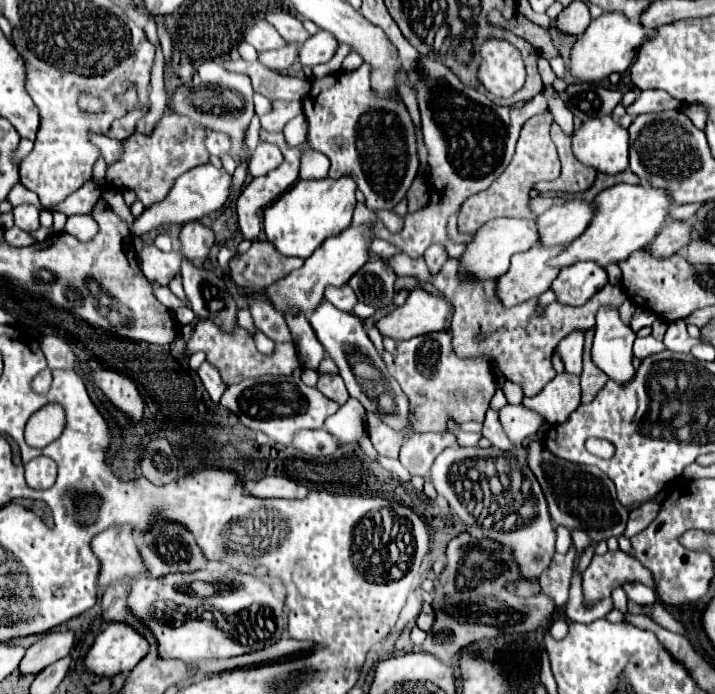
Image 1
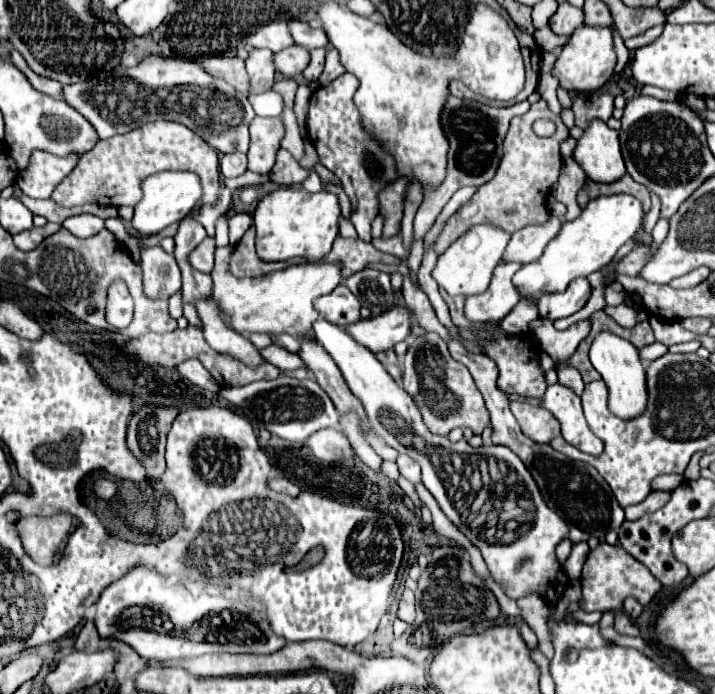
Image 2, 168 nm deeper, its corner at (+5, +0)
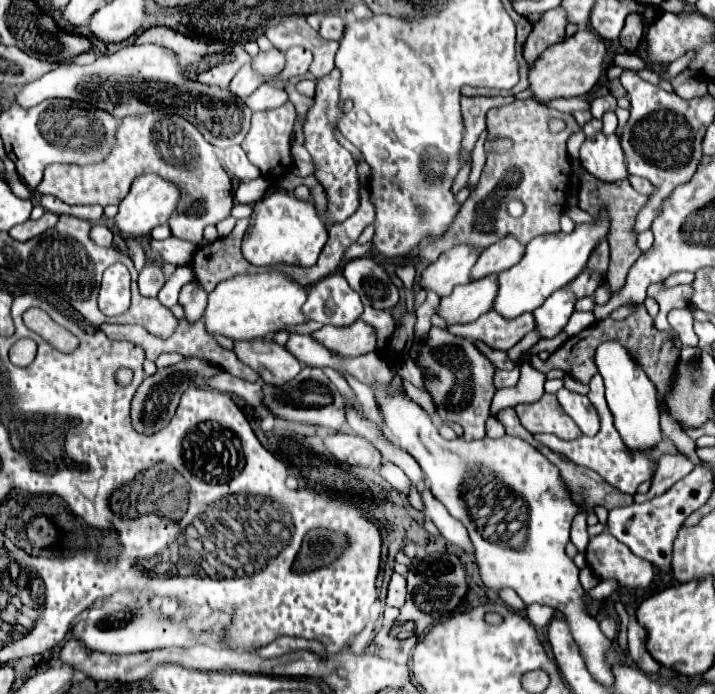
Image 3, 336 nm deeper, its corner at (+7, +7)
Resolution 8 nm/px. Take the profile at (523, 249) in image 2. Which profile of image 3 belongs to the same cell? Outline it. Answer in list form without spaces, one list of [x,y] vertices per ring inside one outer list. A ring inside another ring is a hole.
[[[506,236],[478,256],[478,262],[472,268],[472,280],[480,280],[482,276],[490,274],[500,274],[512,268],[520,260],[520,256],[524,256],[524,246],[514,240],[514,236]]]

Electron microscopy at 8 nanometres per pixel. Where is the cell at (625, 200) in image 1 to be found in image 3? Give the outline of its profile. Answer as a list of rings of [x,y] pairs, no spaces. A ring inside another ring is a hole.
[[[604,212],[600,218],[596,218],[592,224],[580,224],[574,228],[572,234],[558,232],[554,236],[536,236],[526,244],[522,260],[512,266],[510,270],[498,274],[498,294],[492,304],[492,310],[498,312],[502,318],[518,318],[524,312],[534,312],[538,306],[544,304],[544,300],[564,288],[568,282],[572,282],[586,266],[592,250],[598,246],[602,238],[606,238],[610,230],[608,214]]]

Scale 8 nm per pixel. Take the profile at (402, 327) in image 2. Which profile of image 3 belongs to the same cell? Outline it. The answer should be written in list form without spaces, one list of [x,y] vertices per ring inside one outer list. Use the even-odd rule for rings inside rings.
[[[358,320],[348,328],[324,326],[312,332],[310,336],[316,338],[320,344],[324,344],[328,350],[342,356],[362,356],[376,350],[376,334],[362,320]]]

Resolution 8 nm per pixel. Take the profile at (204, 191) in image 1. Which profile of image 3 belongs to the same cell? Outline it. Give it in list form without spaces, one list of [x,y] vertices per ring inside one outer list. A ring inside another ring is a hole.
[[[156,174],[138,176],[132,182],[132,188],[126,194],[126,198],[118,204],[118,214],[114,218],[114,224],[116,224],[118,232],[124,234],[126,238],[144,238],[150,234],[152,228],[168,222],[170,214],[176,210],[178,198],[180,198],[180,190],[172,182],[162,180]]]

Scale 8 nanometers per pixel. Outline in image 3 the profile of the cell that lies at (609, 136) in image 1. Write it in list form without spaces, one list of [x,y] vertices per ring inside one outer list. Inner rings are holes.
[[[600,132],[596,140],[586,140],[580,148],[580,162],[594,178],[604,182],[616,182],[628,176],[626,158],[616,134],[604,136]]]

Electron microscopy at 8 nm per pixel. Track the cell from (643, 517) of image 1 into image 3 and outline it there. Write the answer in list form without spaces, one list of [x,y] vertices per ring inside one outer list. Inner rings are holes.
[[[678,452],[678,454],[662,454],[660,462],[658,462],[656,476],[652,480],[650,492],[648,494],[636,494],[634,500],[636,502],[646,502],[646,500],[652,500],[654,496],[664,494],[674,482],[678,482],[680,478],[684,478],[692,470],[694,470],[692,460],[688,456],[684,456],[682,452]]]

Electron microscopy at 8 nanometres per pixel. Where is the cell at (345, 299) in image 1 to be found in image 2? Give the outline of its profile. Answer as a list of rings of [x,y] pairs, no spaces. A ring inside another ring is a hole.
[[[338,285],[332,293],[318,299],[316,307],[324,319],[330,319],[330,323],[338,323],[340,327],[360,321],[360,303],[344,285]]]

